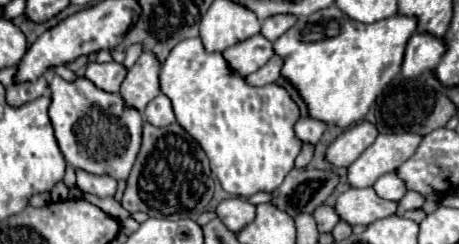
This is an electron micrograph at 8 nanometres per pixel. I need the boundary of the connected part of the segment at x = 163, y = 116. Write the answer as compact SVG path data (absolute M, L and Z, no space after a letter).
M158 94L144 110L144 118L146 122L150 122L152 126L170 126L176 122L174 112L172 112L172 104L164 94Z

